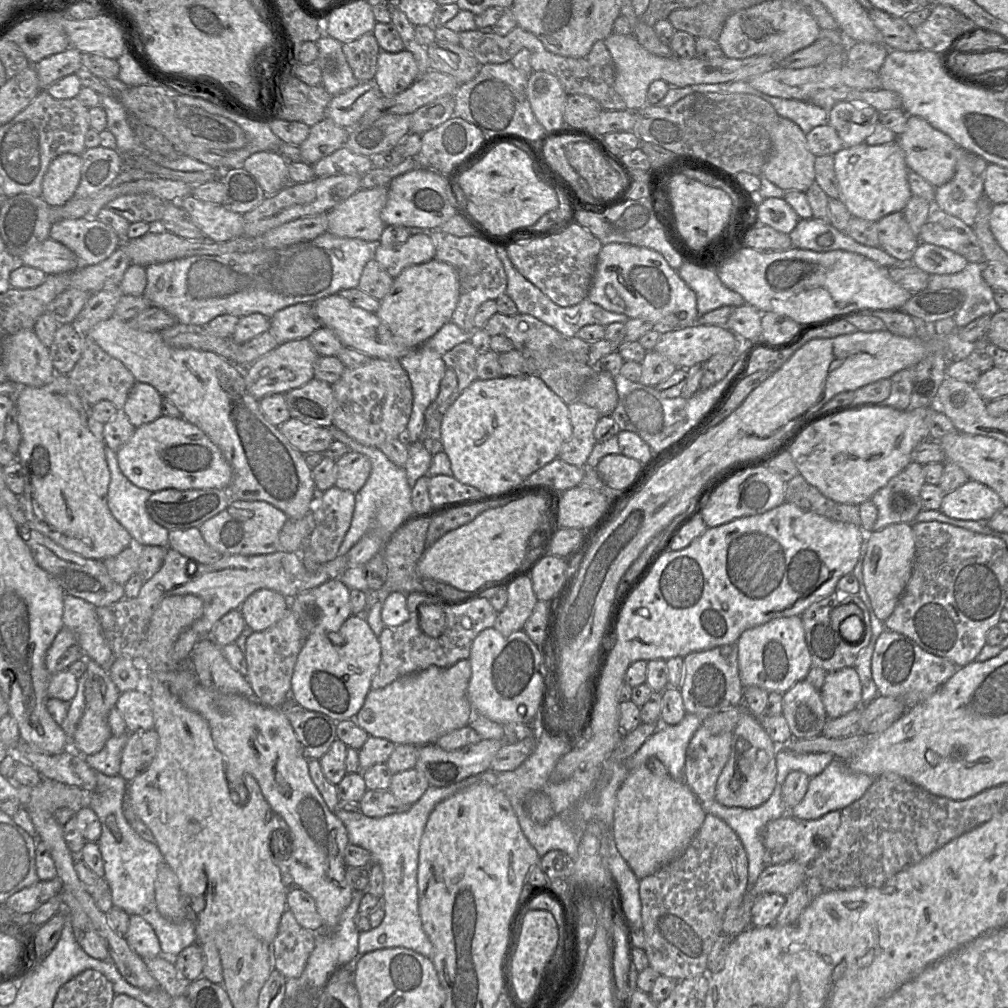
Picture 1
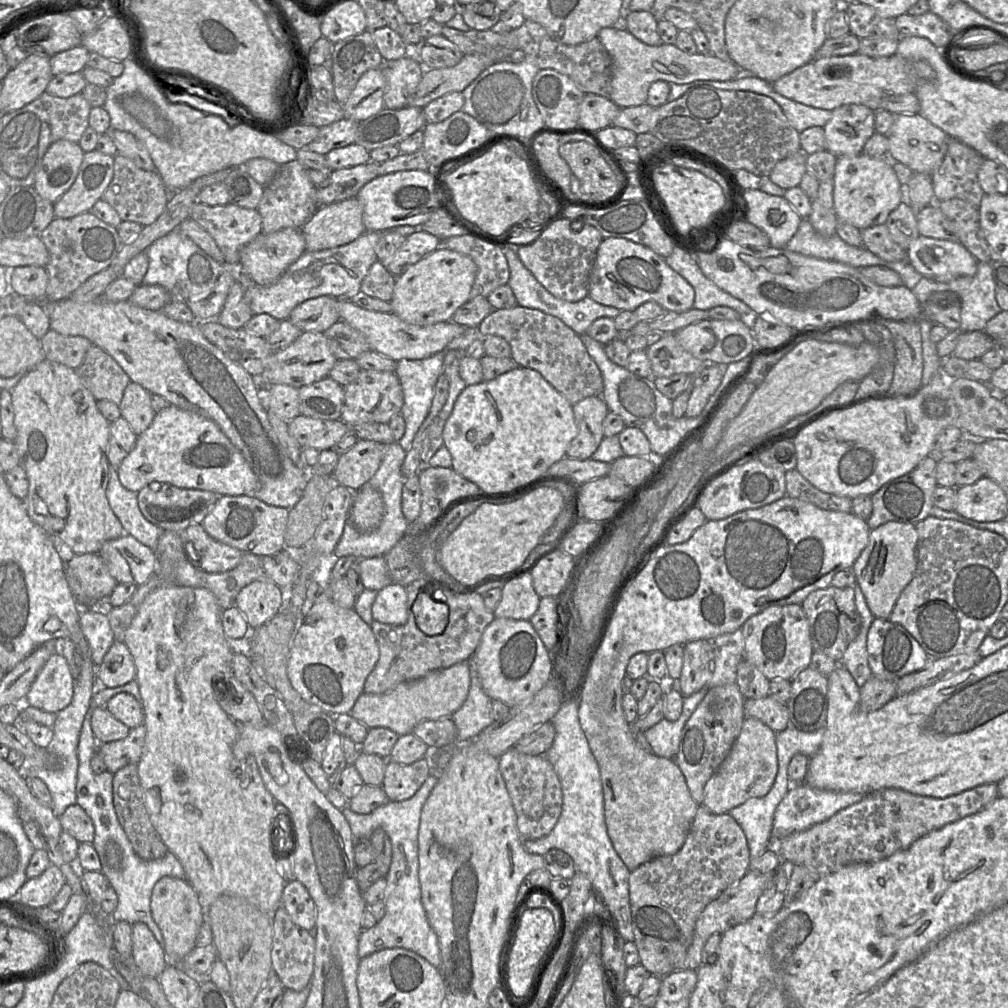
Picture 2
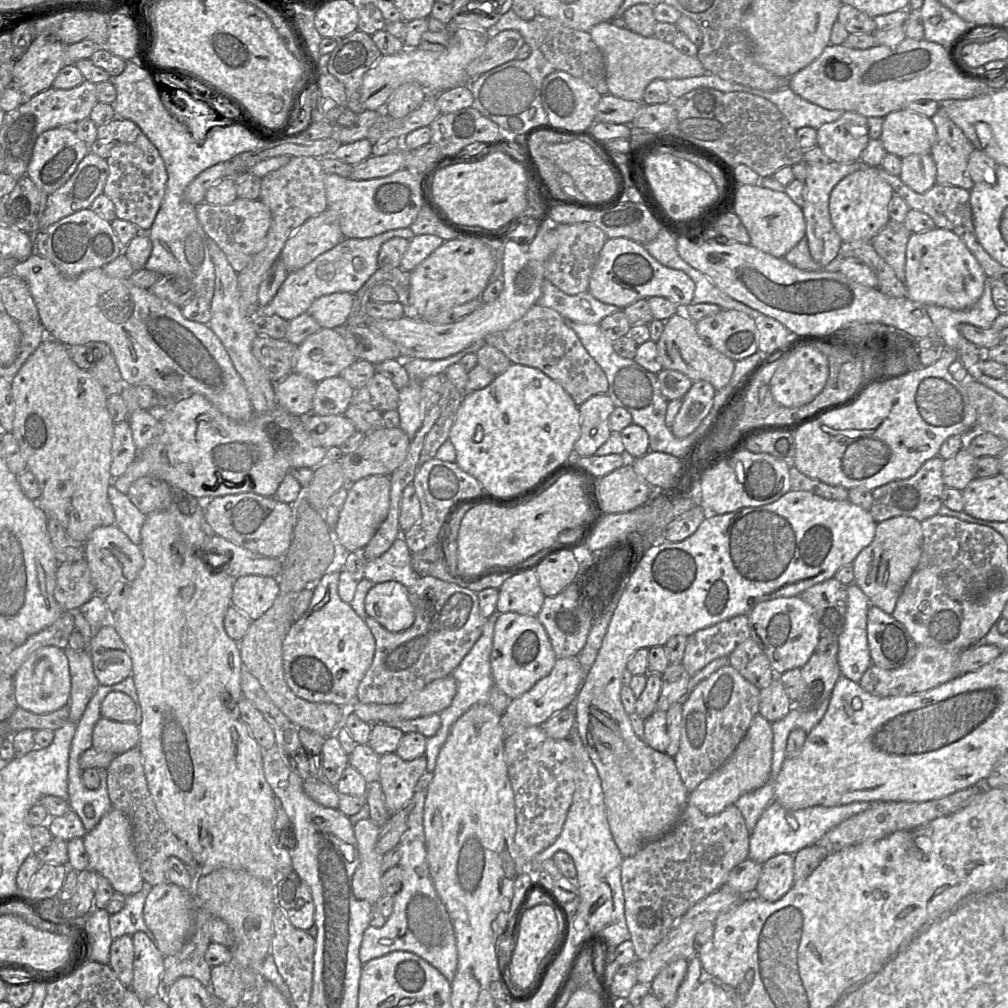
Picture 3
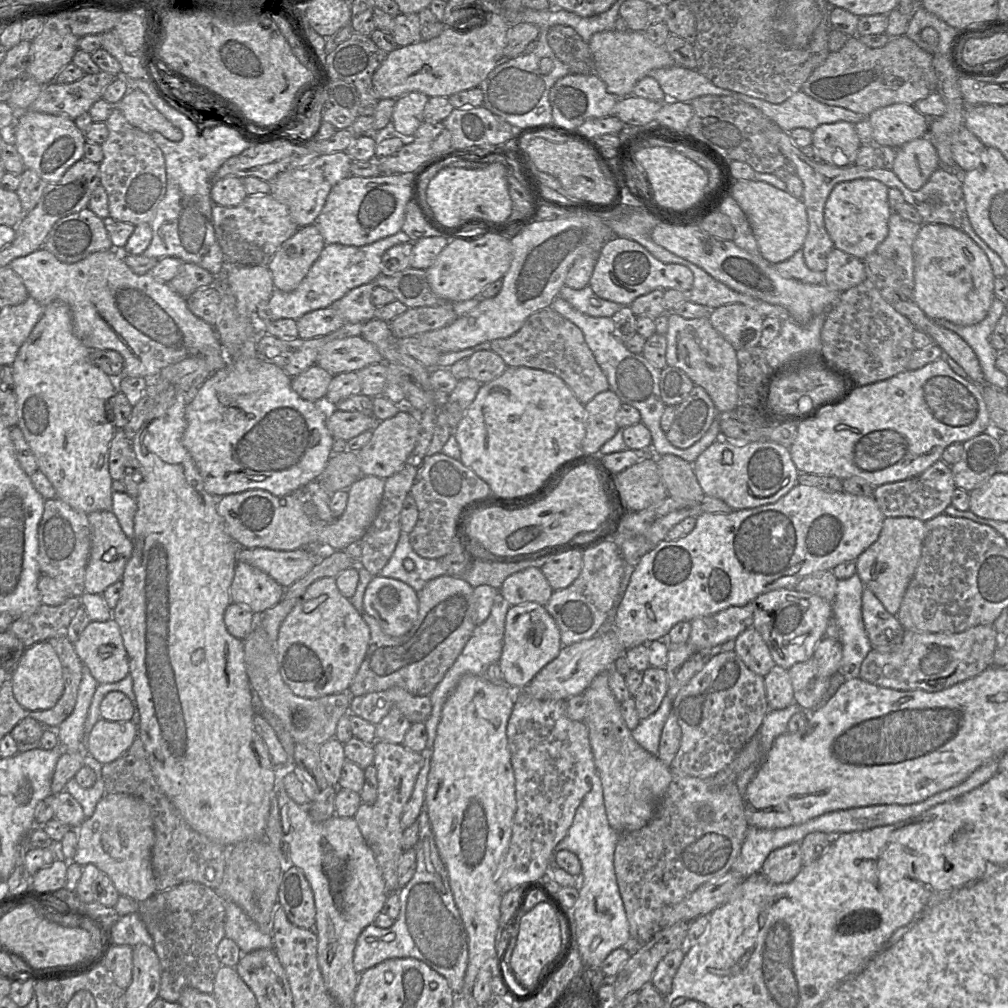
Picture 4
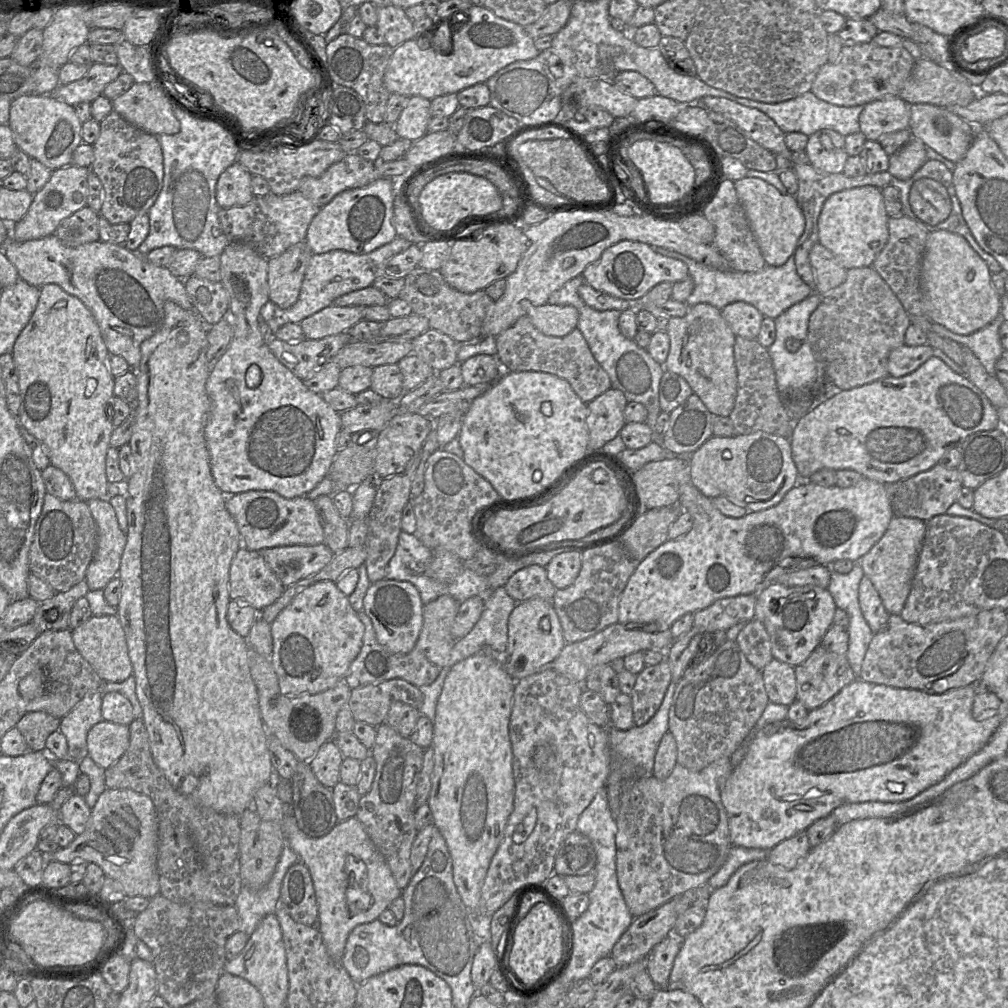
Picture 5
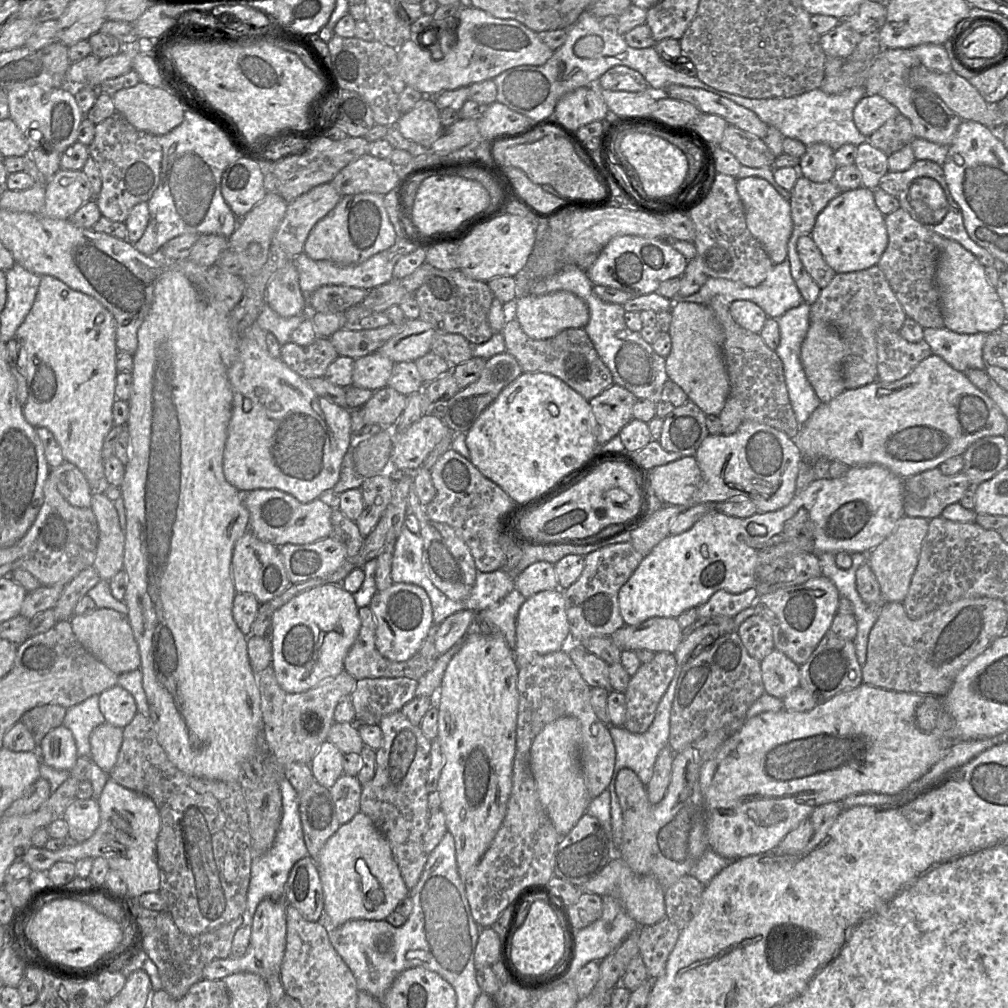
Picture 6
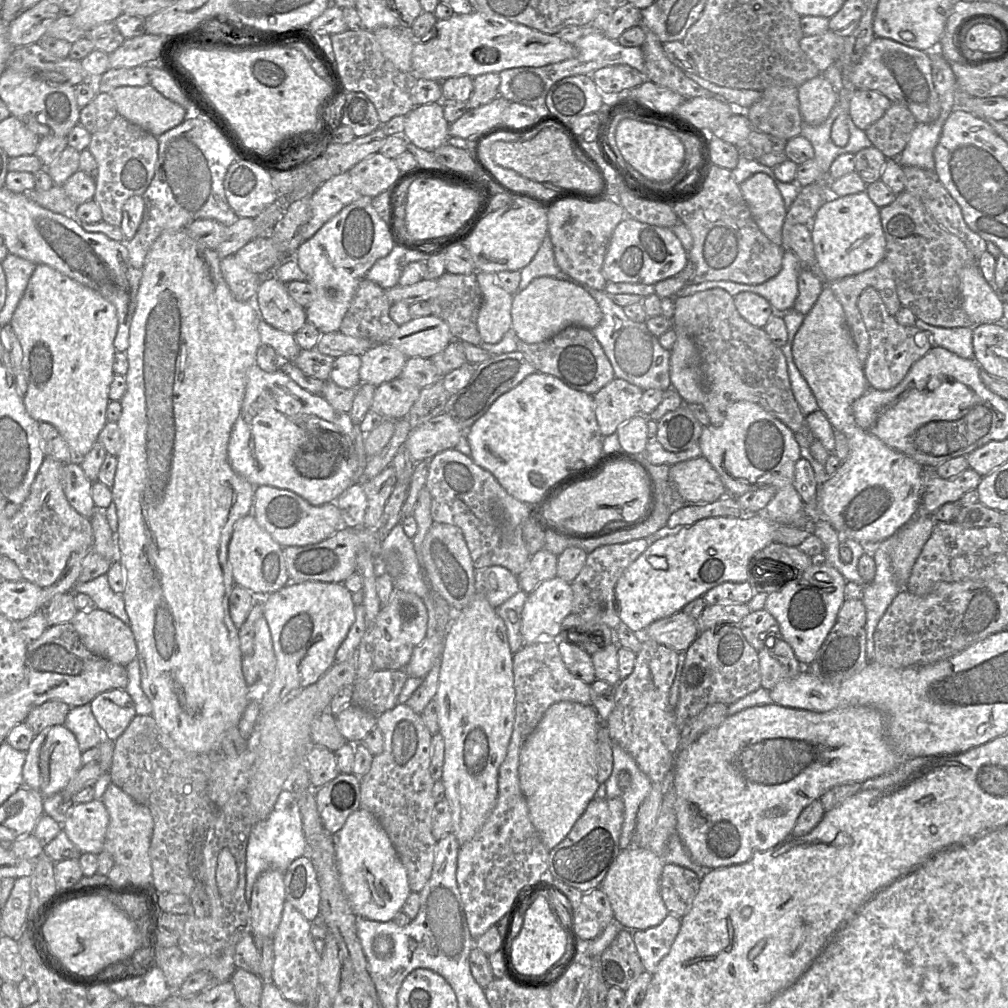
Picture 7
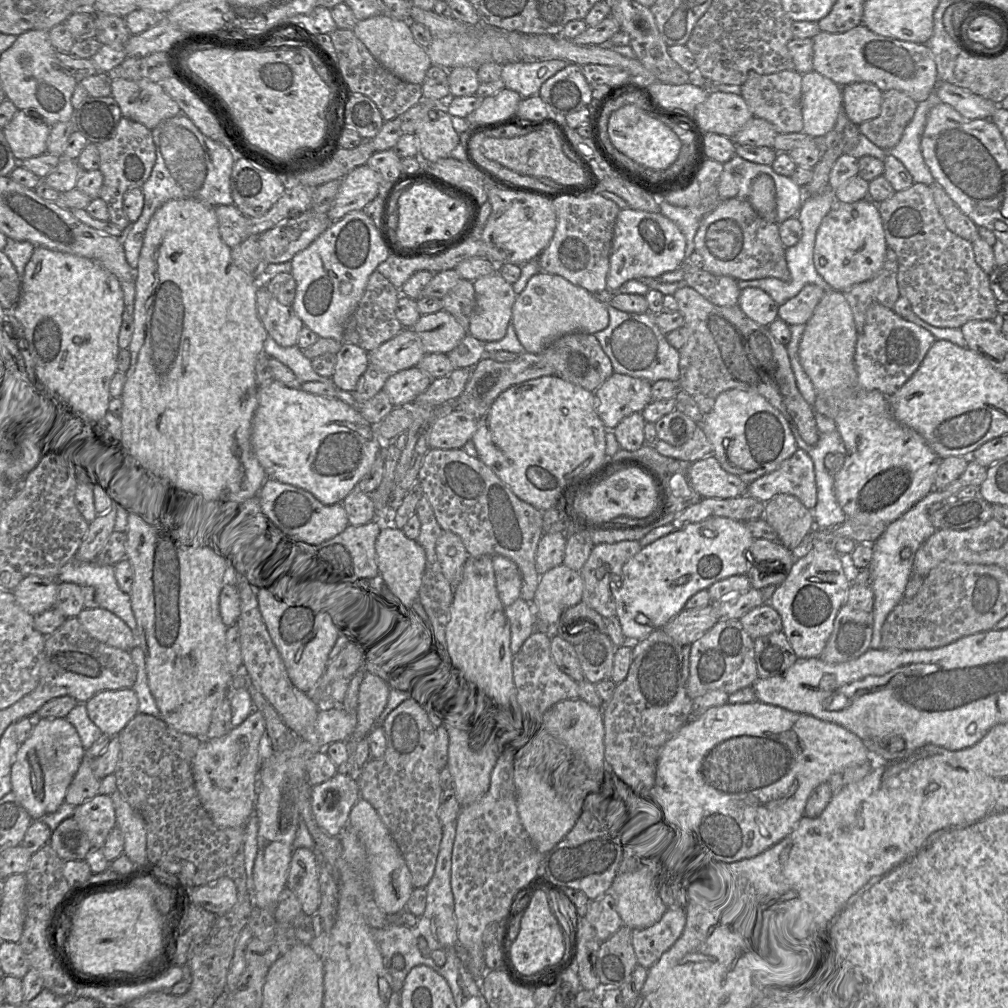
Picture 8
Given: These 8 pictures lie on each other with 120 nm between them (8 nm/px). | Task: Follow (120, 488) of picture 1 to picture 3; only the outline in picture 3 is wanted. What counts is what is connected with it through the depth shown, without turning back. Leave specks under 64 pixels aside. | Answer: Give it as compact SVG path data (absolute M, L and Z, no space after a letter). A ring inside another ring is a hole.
M112 483L108 487L108 498L113 506L115 525L139 546L146 515L133 504L127 494L120 492Z

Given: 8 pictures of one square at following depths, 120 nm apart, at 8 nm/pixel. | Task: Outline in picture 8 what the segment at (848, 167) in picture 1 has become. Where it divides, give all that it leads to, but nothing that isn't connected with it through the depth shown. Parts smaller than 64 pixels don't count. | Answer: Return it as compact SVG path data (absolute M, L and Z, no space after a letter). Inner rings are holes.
M869 198L853 203L836 201L817 230L813 262L816 271L832 289L844 292L881 271L887 248L878 204Z

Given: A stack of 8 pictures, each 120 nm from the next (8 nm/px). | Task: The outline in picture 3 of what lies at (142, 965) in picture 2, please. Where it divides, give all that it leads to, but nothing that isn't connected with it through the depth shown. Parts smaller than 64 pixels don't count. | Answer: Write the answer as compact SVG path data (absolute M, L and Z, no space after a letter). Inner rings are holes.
M141 931L132 935L134 947L133 979L130 988L143 1001L163 994L164 956L148 936Z

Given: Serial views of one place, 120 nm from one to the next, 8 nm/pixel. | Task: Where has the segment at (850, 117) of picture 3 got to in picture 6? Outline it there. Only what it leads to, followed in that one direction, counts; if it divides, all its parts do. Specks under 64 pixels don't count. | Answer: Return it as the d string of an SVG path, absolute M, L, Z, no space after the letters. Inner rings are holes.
M825 143L808 145L800 158L799 175L817 183L830 181L837 168L833 154L833 149Z

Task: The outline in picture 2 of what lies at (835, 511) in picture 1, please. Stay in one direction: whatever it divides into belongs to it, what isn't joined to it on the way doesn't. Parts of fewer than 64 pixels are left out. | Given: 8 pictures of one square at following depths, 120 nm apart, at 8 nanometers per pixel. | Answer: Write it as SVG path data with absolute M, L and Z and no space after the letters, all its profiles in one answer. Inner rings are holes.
M798 470L786 472L786 495L809 502L821 509L839 512L852 512L852 499L823 492L806 480Z

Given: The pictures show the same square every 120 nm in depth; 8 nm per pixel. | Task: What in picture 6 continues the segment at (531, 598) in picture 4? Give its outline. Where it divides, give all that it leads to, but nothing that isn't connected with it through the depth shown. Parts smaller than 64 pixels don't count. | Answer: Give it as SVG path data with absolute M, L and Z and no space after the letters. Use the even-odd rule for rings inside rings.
M537 561L526 567L514 579L515 589L525 598L540 591L560 588L554 564L547 561Z

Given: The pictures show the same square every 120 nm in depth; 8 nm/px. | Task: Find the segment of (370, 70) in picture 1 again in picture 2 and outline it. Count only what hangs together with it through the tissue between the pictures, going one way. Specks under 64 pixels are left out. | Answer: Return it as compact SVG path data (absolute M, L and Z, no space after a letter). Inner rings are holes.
M370 31L335 43L332 53L335 100L341 105L344 104L360 77L368 70L381 68L383 63Z

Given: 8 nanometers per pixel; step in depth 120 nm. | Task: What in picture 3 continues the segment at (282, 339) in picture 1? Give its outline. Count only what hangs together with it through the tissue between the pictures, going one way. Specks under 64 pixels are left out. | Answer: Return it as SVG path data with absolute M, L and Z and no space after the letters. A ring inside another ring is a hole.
M333 293L316 299L309 307L310 314L321 328L335 329L346 324L354 301L354 294Z

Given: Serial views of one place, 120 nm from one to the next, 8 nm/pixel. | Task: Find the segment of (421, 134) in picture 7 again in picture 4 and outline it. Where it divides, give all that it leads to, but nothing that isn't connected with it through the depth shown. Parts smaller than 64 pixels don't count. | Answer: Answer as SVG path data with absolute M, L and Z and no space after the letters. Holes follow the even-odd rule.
M411 92L396 99L391 118L392 131L413 136L423 123L423 111L428 99L420 92Z

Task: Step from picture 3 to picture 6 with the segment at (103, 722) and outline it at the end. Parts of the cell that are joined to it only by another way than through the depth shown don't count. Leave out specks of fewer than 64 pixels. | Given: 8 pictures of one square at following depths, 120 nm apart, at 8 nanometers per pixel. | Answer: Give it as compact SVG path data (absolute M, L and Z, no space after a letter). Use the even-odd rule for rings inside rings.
M103 723L90 735L91 760L105 773L113 769L123 742L123 728Z

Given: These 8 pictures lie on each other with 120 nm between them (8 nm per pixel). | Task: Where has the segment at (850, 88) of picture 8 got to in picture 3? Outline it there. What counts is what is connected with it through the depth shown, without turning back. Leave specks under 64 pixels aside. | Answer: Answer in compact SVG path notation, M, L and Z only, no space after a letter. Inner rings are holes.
M900 109L883 118L879 139L886 153L899 158L911 154L930 154L936 141L936 128L931 118Z

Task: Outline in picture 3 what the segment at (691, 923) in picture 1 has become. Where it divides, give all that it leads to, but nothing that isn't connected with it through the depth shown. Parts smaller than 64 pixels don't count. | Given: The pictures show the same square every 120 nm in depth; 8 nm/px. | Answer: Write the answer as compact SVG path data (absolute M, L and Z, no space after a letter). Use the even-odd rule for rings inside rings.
M687 802L682 814L672 828L663 837L646 843L641 850L631 857L624 857L621 864L621 883L623 888L623 894L625 899L625 917L626 924L631 934L631 941L634 945L634 951L638 960L643 960L648 957L653 948L661 941L661 939L670 931L675 922L685 912L692 907L695 903L706 897L707 895L715 892L720 887L725 885L727 877L730 871L739 863L748 858L749 853L750 835L746 827L745 819L735 804L732 804L725 808L721 813L716 815L706 815L702 813L696 806Z

